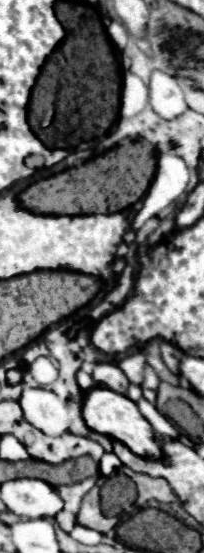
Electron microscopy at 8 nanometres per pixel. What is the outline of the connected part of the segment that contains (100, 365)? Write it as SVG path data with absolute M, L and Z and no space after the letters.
M97 362L93 368L93 380L119 394L127 394L129 388L127 376L115 362Z

